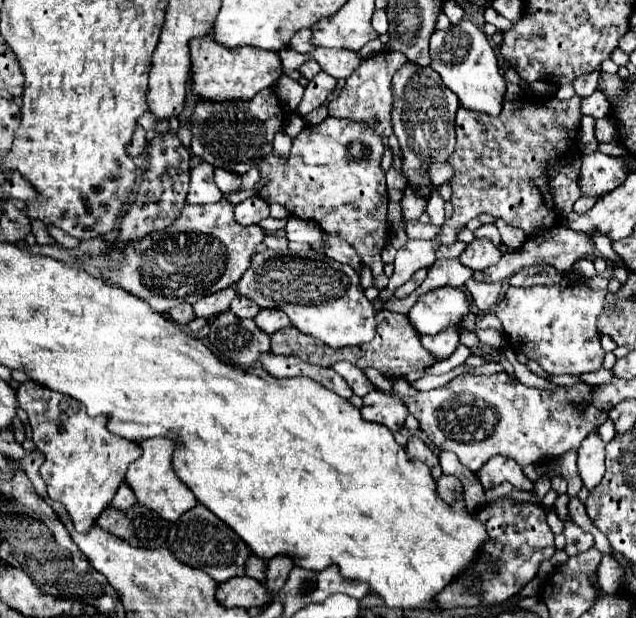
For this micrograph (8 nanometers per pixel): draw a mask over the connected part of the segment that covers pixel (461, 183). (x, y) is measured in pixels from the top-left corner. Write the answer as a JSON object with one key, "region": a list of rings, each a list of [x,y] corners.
{"region":[[[573,96],[563,104],[557,98],[551,98],[547,104],[537,106],[505,106],[499,118],[487,118],[487,114],[475,114],[459,108],[455,120],[457,148],[449,156],[449,162],[455,168],[455,174],[449,180],[453,188],[453,214],[445,220],[435,240],[409,240],[401,250],[397,250],[393,262],[395,274],[389,278],[387,288],[379,292],[379,298],[391,300],[395,288],[407,282],[413,272],[429,268],[437,260],[437,246],[453,244],[465,224],[479,214],[503,218],[509,226],[521,228],[527,236],[553,228],[557,224],[557,212],[545,168],[559,156],[575,152],[581,122],[579,104],[581,98]]]}

